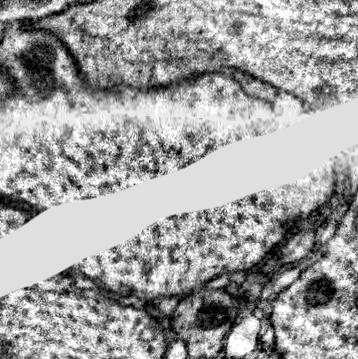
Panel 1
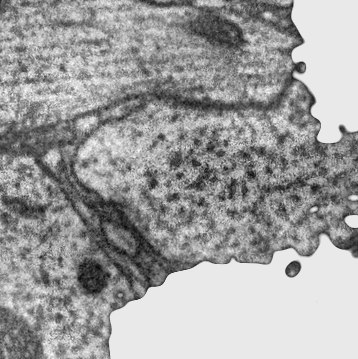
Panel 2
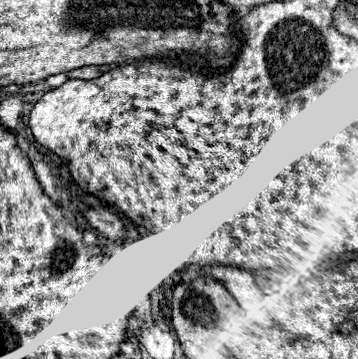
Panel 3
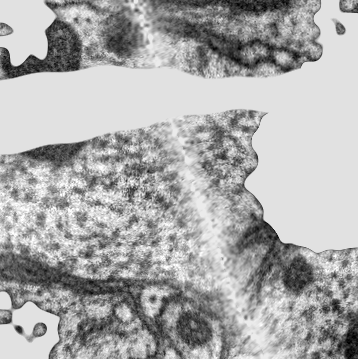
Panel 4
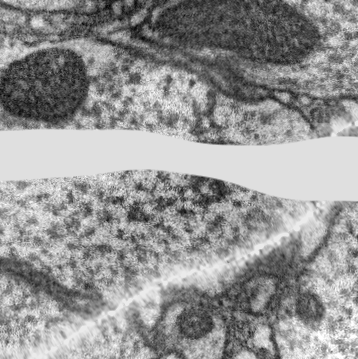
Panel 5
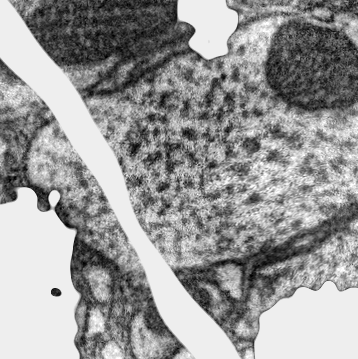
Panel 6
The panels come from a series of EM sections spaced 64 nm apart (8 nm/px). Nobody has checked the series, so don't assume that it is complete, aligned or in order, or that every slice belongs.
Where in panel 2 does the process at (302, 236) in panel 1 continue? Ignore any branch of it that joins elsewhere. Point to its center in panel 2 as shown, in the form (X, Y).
(121, 239)

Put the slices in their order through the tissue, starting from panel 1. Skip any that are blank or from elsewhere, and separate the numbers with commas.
1, 2, 3, 4, 5, 6

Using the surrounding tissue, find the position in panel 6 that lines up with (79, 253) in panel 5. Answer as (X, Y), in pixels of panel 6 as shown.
(291, 197)

